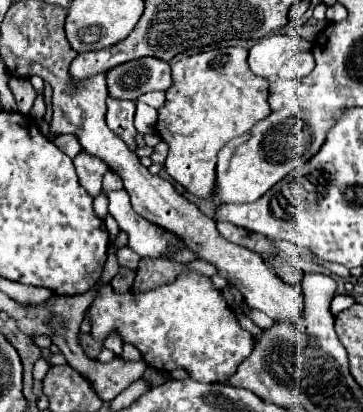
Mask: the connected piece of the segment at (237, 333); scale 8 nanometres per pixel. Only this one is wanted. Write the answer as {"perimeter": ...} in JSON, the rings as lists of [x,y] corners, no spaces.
{"perimeter":[[[180,272],[170,284],[140,294],[118,294],[110,284],[102,284],[88,316],[94,340],[106,340],[116,332],[124,344],[140,350],[148,366],[164,372],[180,368],[202,384],[226,382],[254,350],[254,338],[238,324],[222,292],[198,272]]]}

